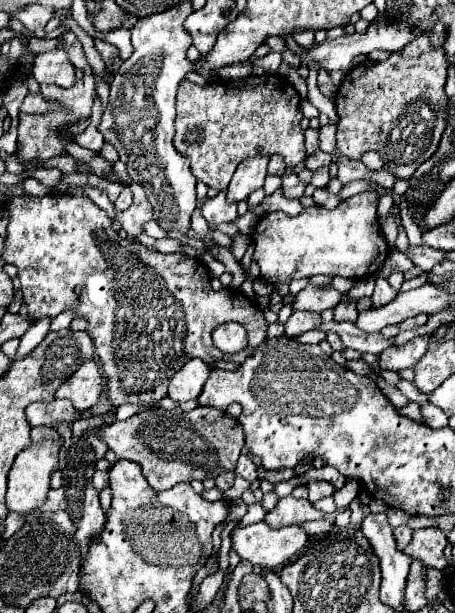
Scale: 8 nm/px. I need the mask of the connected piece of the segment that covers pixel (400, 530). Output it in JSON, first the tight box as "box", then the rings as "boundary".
{"box":[394,525,412,549],"boundary":[[[402,525],[402,527],[396,527],[394,529],[394,537],[396,537],[396,543],[398,543],[398,549],[404,549],[410,539],[412,539],[412,529],[408,525]]]}

